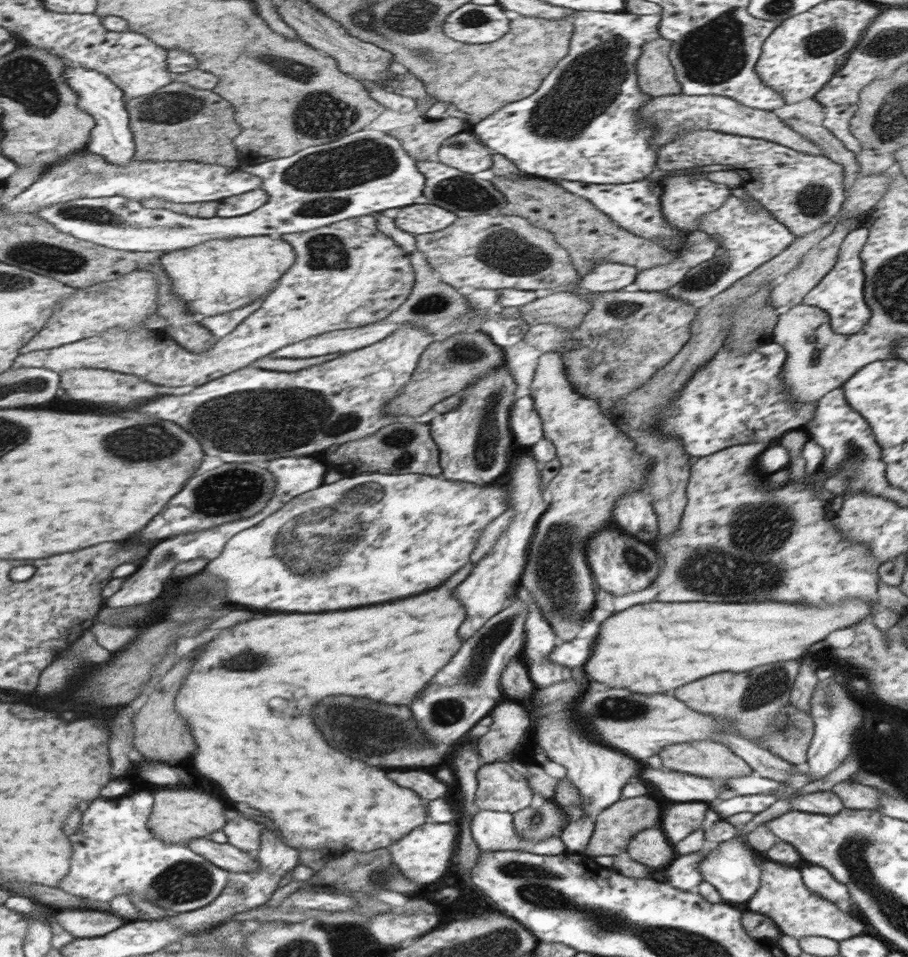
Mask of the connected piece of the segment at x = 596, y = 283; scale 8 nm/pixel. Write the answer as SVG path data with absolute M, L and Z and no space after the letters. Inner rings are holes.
M612 261L596 263L579 281L580 288L599 292L612 292L626 289L633 284L638 269Z

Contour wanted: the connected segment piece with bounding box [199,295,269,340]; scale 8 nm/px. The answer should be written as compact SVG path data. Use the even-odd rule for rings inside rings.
M264 296L260 300L256 300L254 304L246 306L246 308L240 308L240 310L234 310L234 312L228 312L228 314L218 314L218 316L206 316L200 317L199 324L202 327L210 330L211 334L214 334L219 340L226 338L232 332L235 332L247 318L250 318L254 312L262 308L264 301L269 296Z

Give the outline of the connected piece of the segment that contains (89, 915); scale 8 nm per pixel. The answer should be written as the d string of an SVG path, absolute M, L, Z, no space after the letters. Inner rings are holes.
M70 910L57 912L56 917L76 938L98 938L122 928L129 920L120 914L98 910Z

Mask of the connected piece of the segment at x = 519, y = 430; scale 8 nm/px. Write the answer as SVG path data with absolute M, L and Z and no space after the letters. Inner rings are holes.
M530 396L518 398L514 402L513 414L510 414L514 434L518 444L531 449L536 442L543 438L542 420L534 410L534 400Z

